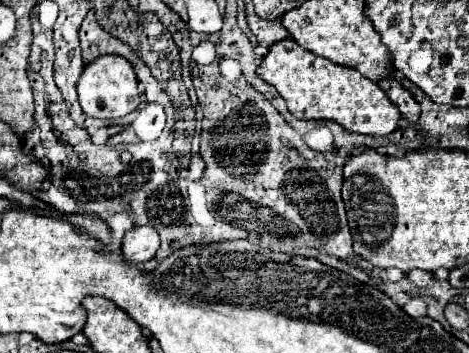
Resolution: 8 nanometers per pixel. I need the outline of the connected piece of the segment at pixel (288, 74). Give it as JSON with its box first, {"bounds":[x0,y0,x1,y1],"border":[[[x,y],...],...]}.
{"bounds":[257,39,401,137],"border":[[[293,39],[275,43],[265,55],[263,63],[257,67],[257,75],[277,89],[277,93],[285,99],[289,113],[297,119],[335,121],[351,133],[371,137],[385,137],[393,133],[401,119],[399,111],[389,105],[387,95],[377,87],[377,83],[355,73],[355,69],[335,65],[307,53],[305,49],[299,49]]]}

